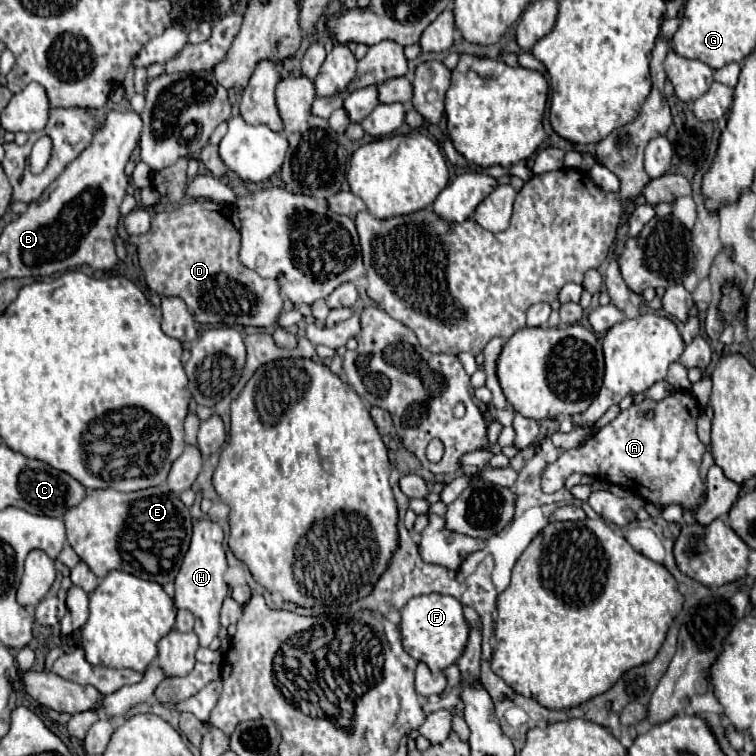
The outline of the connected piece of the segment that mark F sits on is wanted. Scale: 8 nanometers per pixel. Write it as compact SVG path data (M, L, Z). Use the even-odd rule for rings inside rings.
M419 595L409 599L409 603L401 609L401 639L403 649L417 661L425 663L431 671L443 671L449 665L453 665L467 643L469 637L469 625L463 617L461 603L449 595Z

